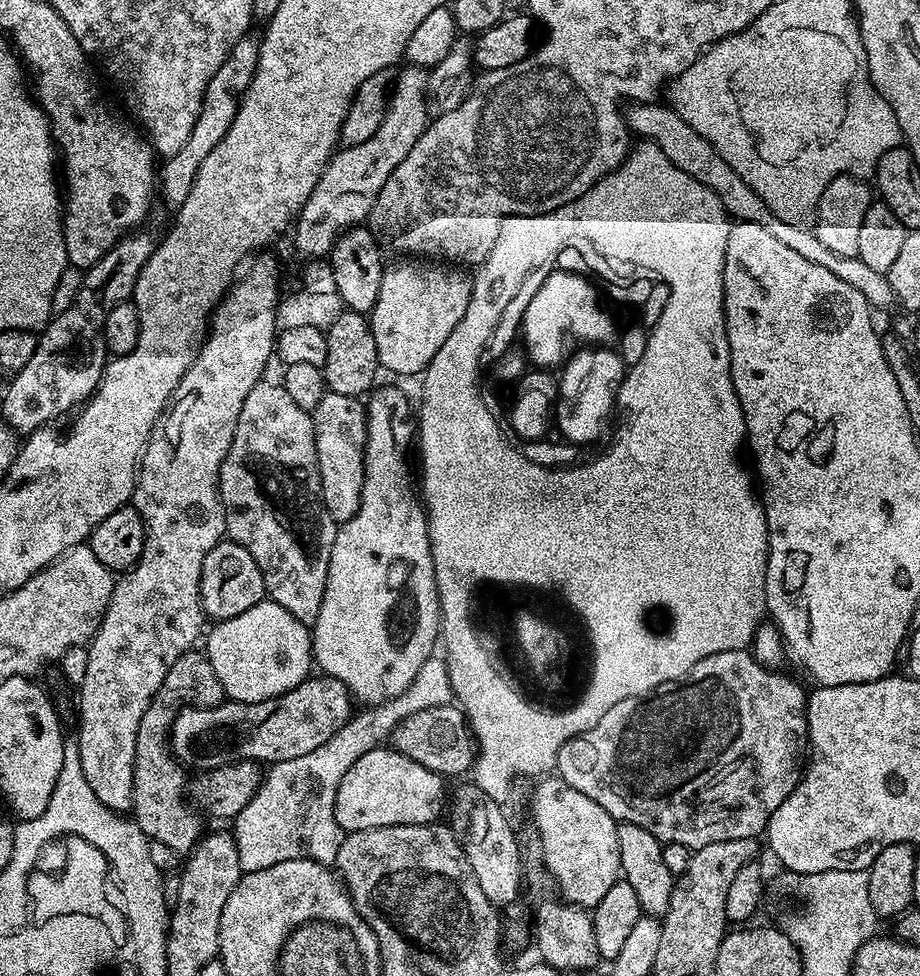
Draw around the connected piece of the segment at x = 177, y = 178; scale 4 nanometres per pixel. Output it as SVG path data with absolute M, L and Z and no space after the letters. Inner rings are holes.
M246 34L230 50L226 62L218 66L218 74L210 78L210 86L206 86L206 94L202 98L202 110L198 114L198 122L194 122L194 130L190 130L190 139L186 141L186 146L180 147L178 154L167 157L164 164L158 168L158 192L164 195L164 204L171 210L178 210L182 202L190 194L194 186L194 178L198 178L198 170L202 170L202 162L206 162L206 157L210 155L210 150L226 138L226 130L234 122L234 118L240 109L240 99L244 97L245 90L250 86L254 78L254 70L258 66L258 56L260 54L260 40Z

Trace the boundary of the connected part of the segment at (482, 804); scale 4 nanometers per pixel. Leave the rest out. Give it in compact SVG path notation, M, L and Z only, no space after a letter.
M468 782L457 790L453 800L451 797L450 812L451 808L452 833L458 838L466 858L470 858L478 886L482 886L486 898L490 898L497 909L504 910L507 904L515 902L520 892L520 844L507 814L500 809L503 808L501 801L482 794L475 782Z

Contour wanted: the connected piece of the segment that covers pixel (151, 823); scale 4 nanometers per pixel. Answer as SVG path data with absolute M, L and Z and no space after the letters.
M193 650L182 654L182 658L170 666L166 678L162 678L158 694L154 694L146 714L142 714L142 722L138 722L130 816L149 840L163 842L181 854L191 852L200 843L206 827L201 813L190 803L189 773L172 754L172 724L183 708L209 708L224 699L224 687L218 682L218 674L214 674L214 666L210 666L203 651Z

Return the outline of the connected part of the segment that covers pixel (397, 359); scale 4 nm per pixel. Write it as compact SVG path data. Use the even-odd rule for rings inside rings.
M424 258L401 261L385 267L370 323L381 369L389 368L400 376L419 377L434 354L438 354L442 342L450 338L454 326L462 322L462 314L466 314L466 306L470 306L472 282L460 273L459 267L444 262L429 262Z

